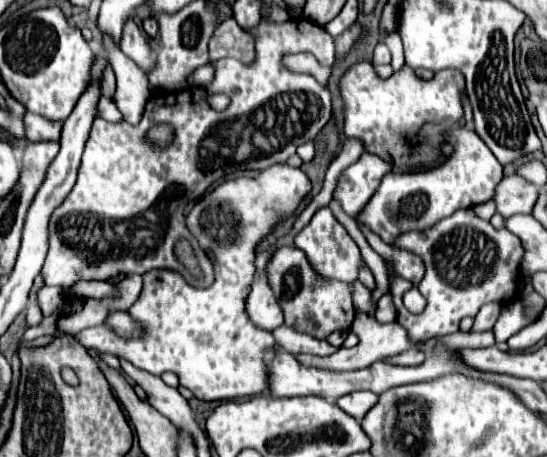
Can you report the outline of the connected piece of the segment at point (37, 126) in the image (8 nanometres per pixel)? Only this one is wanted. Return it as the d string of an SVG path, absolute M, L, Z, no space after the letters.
M26 113L24 125L26 125L28 141L48 141L48 139L58 141L58 135L62 129L62 123L50 123L50 121L40 119L38 115L32 115L32 113Z

